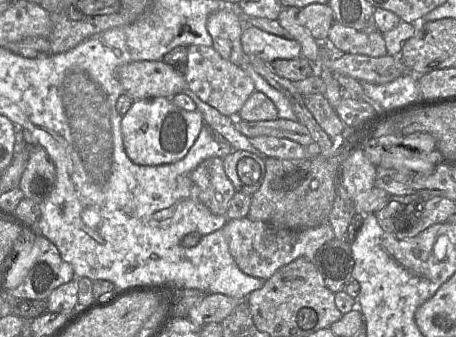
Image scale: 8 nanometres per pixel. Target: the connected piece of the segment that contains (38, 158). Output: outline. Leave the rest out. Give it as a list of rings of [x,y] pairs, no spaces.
[[[40,145],[29,146],[28,164],[22,174],[19,188],[24,197],[41,204],[56,183],[56,166],[48,152]]]

